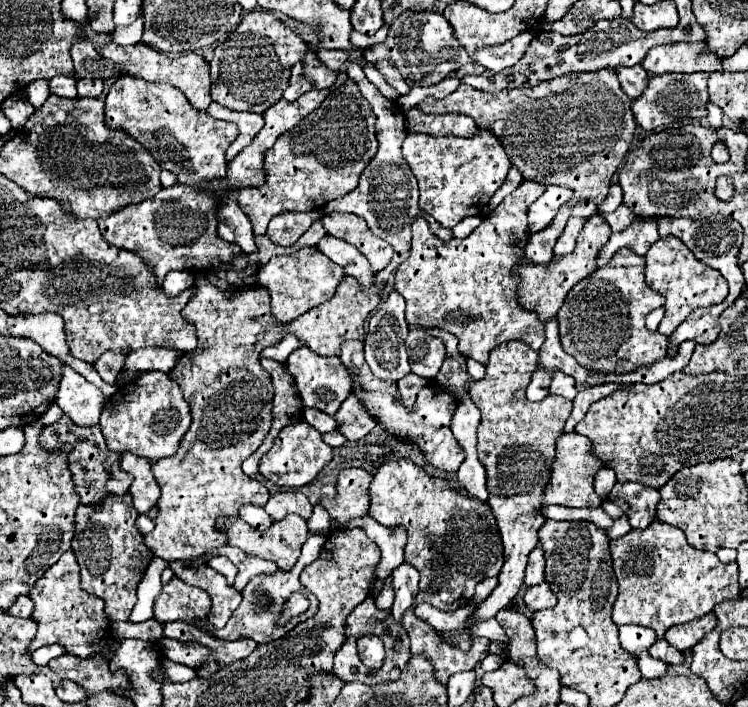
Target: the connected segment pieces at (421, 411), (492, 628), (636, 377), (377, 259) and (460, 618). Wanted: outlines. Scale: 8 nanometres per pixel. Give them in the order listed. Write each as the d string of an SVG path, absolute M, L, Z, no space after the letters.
M360 340L344 342L340 360L352 376L352 392L358 394L358 400L362 402L362 406L366 406L368 414L386 430L386 434L414 442L424 452L424 456L432 468L444 470L446 474L456 474L456 470L460 468L460 464L466 458L466 452L460 448L458 440L454 438L454 434L450 430L450 420L458 406L458 400L452 394L438 392L432 388L428 388L428 390L422 388L420 394L416 396L416 404L412 408L404 408L400 402L398 386L394 382L376 378L372 374L372 370L368 368L368 364L364 360L364 344Z
M490 618L490 620L484 620L484 622L476 622L474 620L472 634L484 636L490 642L506 642L506 632L500 628L500 624L498 624L496 618Z
M688 340L688 342L682 342L680 348L678 348L678 354L674 358L664 358L660 362L654 362L652 366L646 366L646 368L638 368L630 374L603 374L596 373L595 375L601 376L606 382L618 382L618 384L634 384L634 382L644 382L644 384L656 384L656 382L662 382L666 376L674 374L674 372L680 372L688 362L690 362L690 356L696 348L696 342L694 340Z
M332 212L322 218L322 224L330 236L356 246L368 258L372 270L384 270L388 266L392 258L392 246L386 240L376 238L366 226L364 218L356 214Z
M422 602L418 608L416 608L416 616L422 618L426 624L430 624L434 630L438 632L458 632L466 626L466 622L472 620L472 612L474 612L476 604L470 602L470 606L466 604L464 608L458 608L454 612L442 612L438 608L432 608L428 602Z

